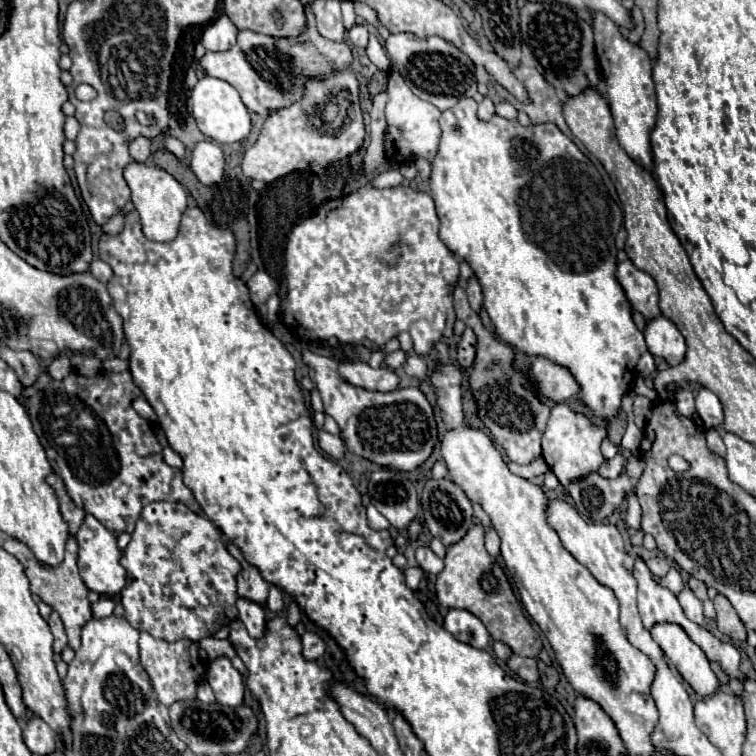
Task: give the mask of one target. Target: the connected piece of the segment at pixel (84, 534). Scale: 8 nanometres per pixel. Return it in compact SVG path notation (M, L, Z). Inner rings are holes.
M87 514L85 522L81 524L77 532L77 544L79 544L79 570L85 586L97 594L105 594L109 598L115 598L125 588L125 568L121 566L121 550L117 548L117 536L109 532L95 516Z

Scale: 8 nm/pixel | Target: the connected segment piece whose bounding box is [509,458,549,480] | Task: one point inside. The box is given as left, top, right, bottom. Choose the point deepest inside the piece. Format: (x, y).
(537, 467)

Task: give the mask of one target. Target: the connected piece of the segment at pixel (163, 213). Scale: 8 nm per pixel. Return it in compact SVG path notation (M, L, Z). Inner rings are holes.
M129 162L123 170L123 176L131 190L131 200L141 216L145 236L155 242L171 242L177 236L181 214L187 208L185 188L163 168L141 164L141 162Z

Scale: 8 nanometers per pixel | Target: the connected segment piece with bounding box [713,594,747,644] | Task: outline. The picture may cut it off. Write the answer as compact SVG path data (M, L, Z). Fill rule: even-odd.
M717 594L717 598L715 598L713 602L715 602L715 610L717 610L715 622L717 622L719 632L721 632L721 634L727 634L733 642L739 642L739 644L745 642L745 640L747 640L745 624L743 624L741 618L737 616L735 608L731 606L731 602L729 602L725 596L721 596L721 594Z

